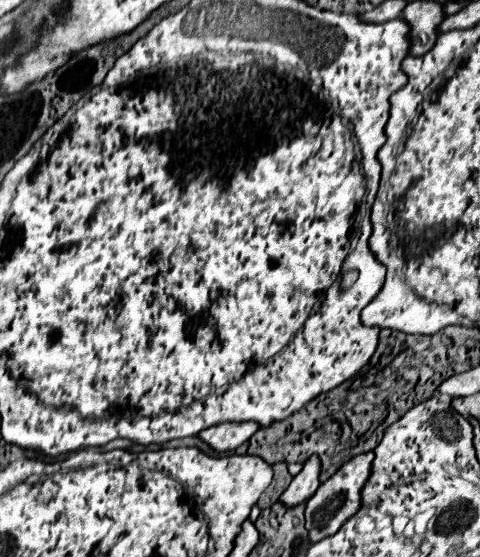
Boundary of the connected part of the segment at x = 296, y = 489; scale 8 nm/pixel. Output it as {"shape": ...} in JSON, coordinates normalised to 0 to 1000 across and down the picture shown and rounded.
{"shape":[[[650,817],[646,824],[633,828],[633,842],[608,860],[604,874],[588,885],[583,899],[592,907],[621,907],[642,899],[667,871],[667,824],[663,817]]]}

